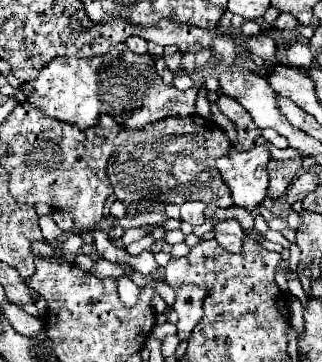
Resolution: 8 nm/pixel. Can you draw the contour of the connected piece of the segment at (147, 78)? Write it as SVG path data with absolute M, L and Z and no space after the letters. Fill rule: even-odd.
M124 50L122 54L106 54L106 56L96 56L96 58L56 58L34 80L26 80L20 90L28 98L28 104L32 108L42 110L48 118L76 124L80 130L86 130L88 126L94 126L100 114L110 114L120 126L124 128L142 128L146 124L164 120L168 116L192 116L196 114L196 98L198 88L188 88L188 90L176 90L164 84L164 80L158 76L154 68L154 60L150 54L132 54L130 50Z

